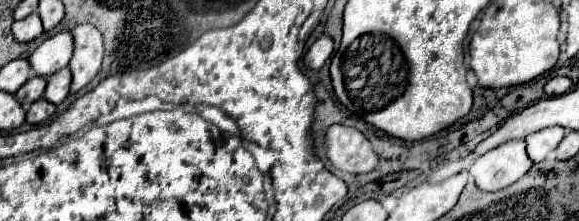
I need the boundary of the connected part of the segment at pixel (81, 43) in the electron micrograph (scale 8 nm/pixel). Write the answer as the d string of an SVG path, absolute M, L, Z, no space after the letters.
M77 25L71 35L75 35L75 51L73 59L69 63L69 69L73 73L71 93L77 93L83 89L99 71L103 61L103 35L93 25Z

